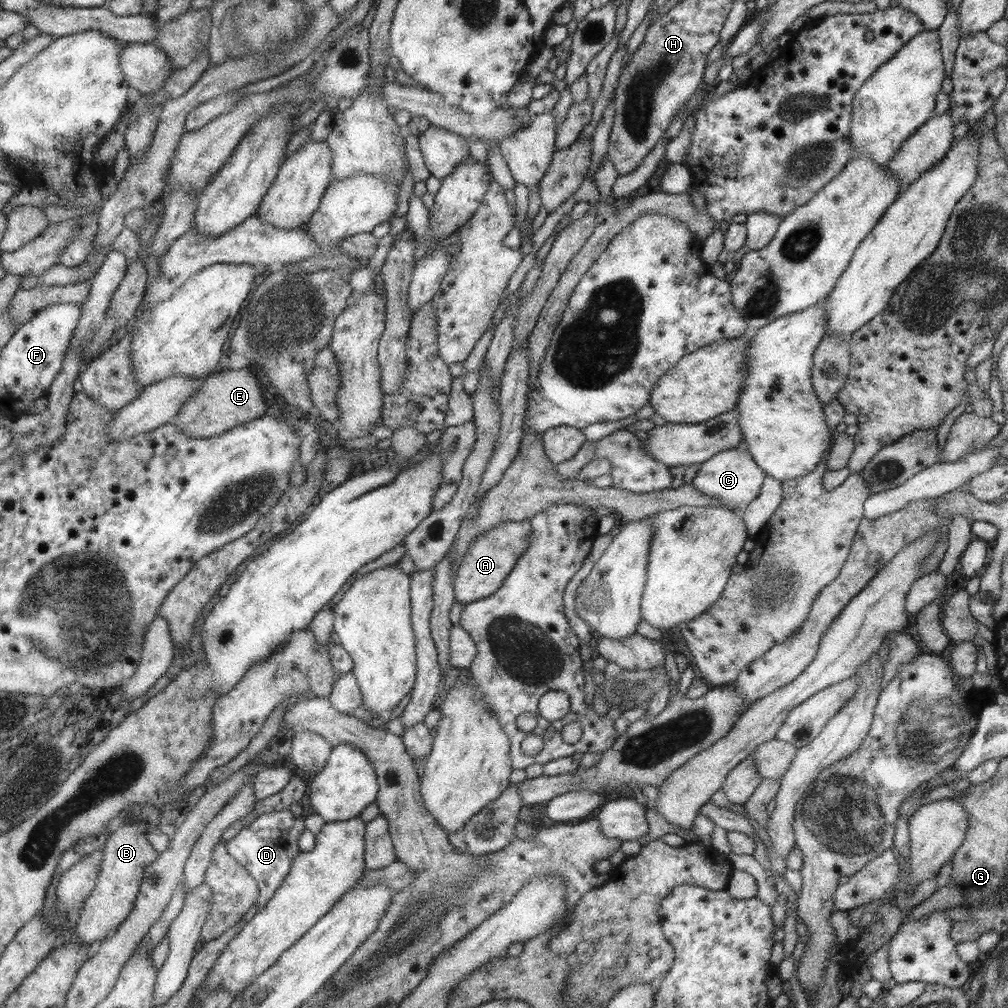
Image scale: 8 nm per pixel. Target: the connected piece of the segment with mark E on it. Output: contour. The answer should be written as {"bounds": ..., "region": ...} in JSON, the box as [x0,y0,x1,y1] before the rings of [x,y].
{"bounds":[174,366,267,438],"region":[[[248,366],[233,370],[226,367],[207,374],[196,393],[188,398],[174,416],[175,425],[189,438],[210,437],[224,433],[242,422],[252,421],[265,414],[267,406],[257,375]]]}

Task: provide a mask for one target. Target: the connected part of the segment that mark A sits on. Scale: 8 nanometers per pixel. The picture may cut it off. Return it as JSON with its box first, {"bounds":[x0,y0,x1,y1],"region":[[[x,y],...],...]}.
{"bounds":[452,520,530,604],"region":[[[528,520],[519,522],[500,522],[491,530],[484,532],[469,543],[465,551],[465,557],[459,562],[457,573],[452,577],[454,598],[461,604],[469,604],[481,598],[489,597],[495,590],[498,590],[509,574],[517,559],[523,555],[525,547],[529,545],[530,524]]]}

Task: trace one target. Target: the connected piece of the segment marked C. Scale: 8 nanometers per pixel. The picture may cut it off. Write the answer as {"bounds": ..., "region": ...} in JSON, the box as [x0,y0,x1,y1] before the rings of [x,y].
{"bounds":[691,446,766,513],"region":[[[741,446],[722,450],[702,462],[691,483],[699,493],[705,493],[706,497],[721,501],[723,507],[740,513],[758,495],[765,477],[766,474],[755,464],[749,451]]]}

